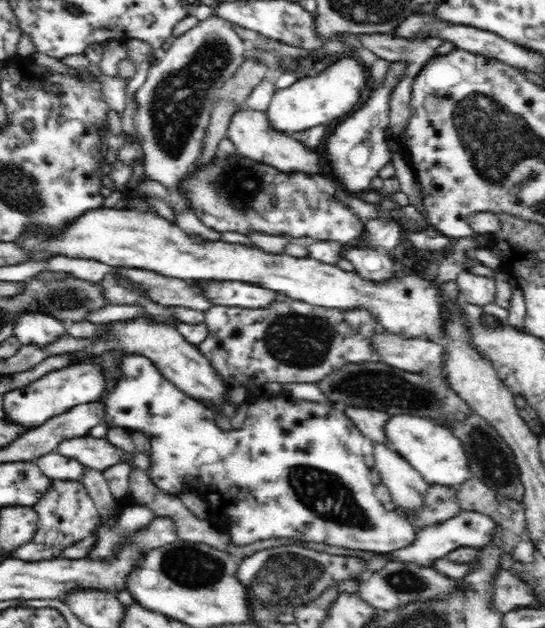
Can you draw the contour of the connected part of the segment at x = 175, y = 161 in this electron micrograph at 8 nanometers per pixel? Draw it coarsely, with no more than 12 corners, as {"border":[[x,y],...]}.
{"border":[[199,21],[160,51],[132,94],[145,177],[175,223],[221,240],[181,178],[203,151],[221,86],[249,47]]}

